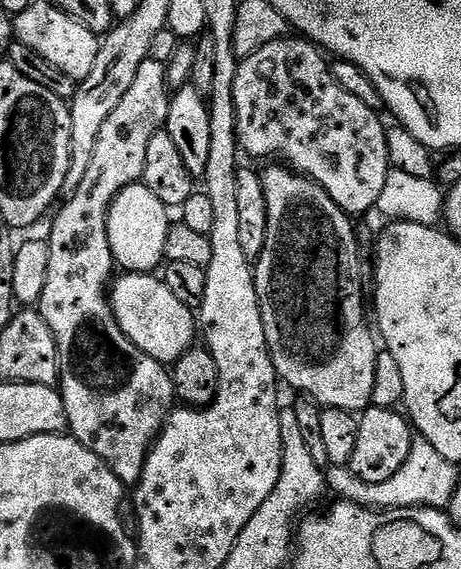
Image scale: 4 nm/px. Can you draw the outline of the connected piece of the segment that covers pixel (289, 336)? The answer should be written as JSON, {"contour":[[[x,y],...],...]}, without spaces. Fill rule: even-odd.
{"contour":[[[270,165],[267,171],[261,172],[262,184],[264,185],[264,201],[268,201],[268,237],[264,241],[264,249],[260,257],[253,264],[254,284],[256,285],[256,297],[260,301],[260,317],[264,317],[264,333],[268,341],[270,356],[274,362],[274,368],[279,380],[286,383],[294,391],[302,391],[305,398],[311,403],[318,404],[325,409],[344,409],[361,413],[371,406],[372,384],[376,381],[376,361],[378,360],[379,344],[376,342],[375,332],[366,324],[368,319],[368,299],[362,296],[362,259],[358,256],[358,239],[354,236],[354,227],[351,216],[346,215],[328,193],[316,181],[312,181],[306,175],[295,173],[285,165]]]}

